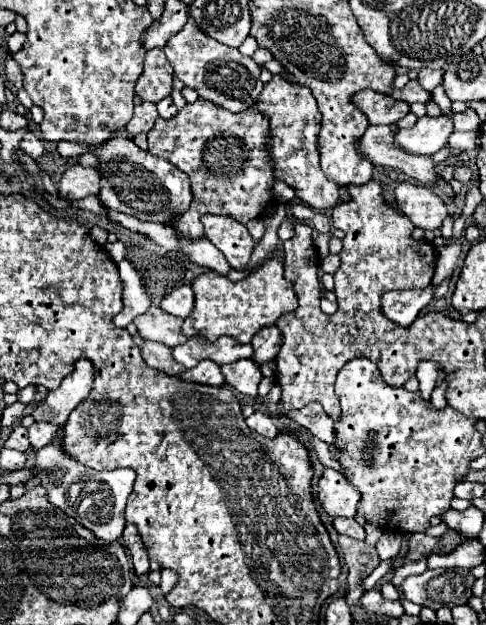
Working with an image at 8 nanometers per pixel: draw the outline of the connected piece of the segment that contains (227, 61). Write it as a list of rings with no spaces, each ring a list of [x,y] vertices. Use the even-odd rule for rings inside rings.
[[[188,19],[186,27],[170,37],[170,41],[164,47],[168,63],[174,67],[174,75],[186,85],[200,93],[202,99],[208,99],[224,109],[230,109],[232,113],[238,113],[246,107],[252,107],[262,91],[260,81],[260,67],[250,59],[240,55],[238,49],[226,47],[206,33],[202,33],[192,19]],[[242,95],[250,95],[242,101]]]

